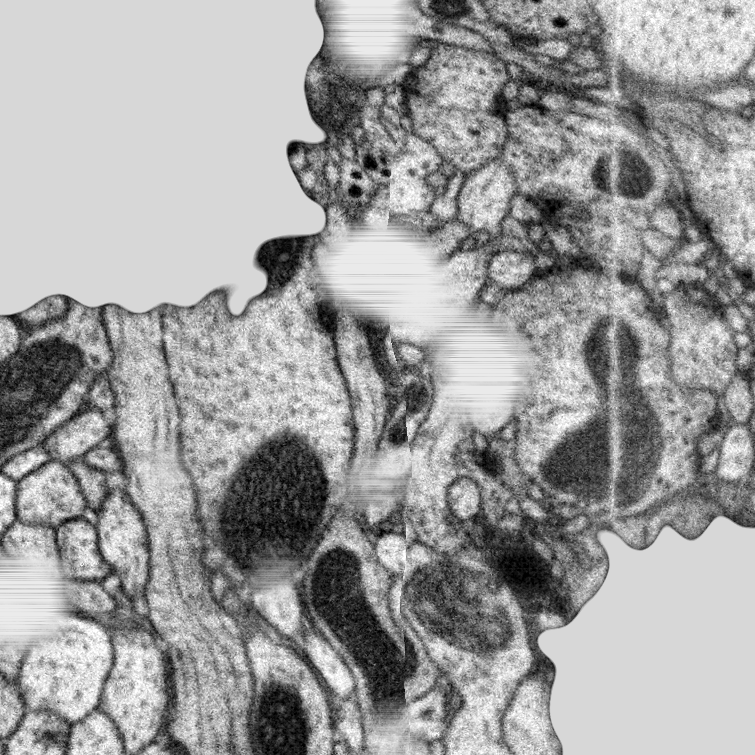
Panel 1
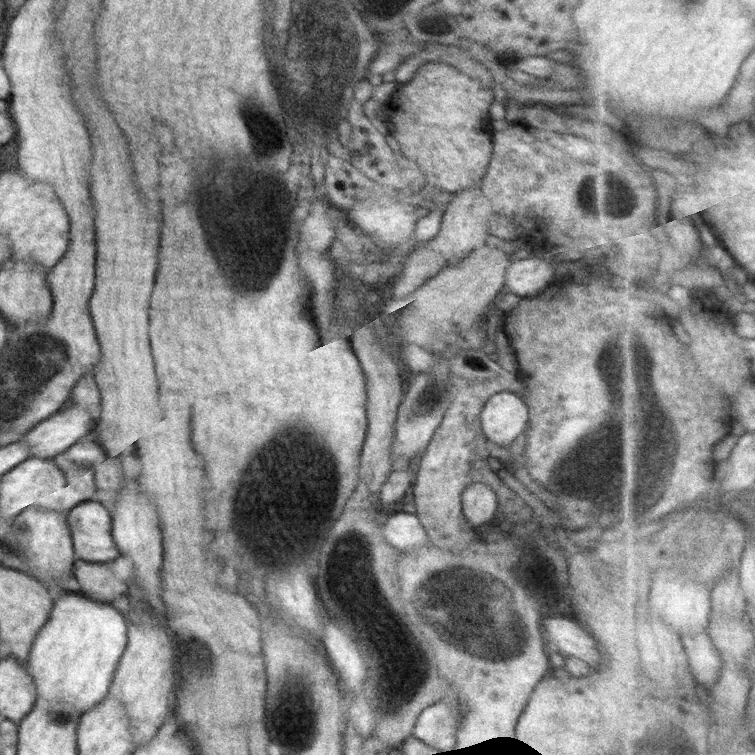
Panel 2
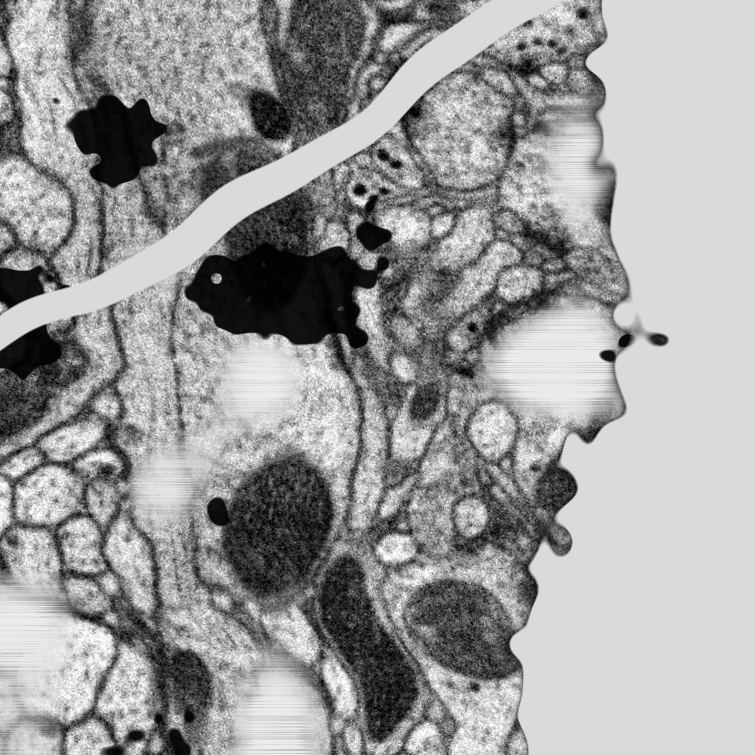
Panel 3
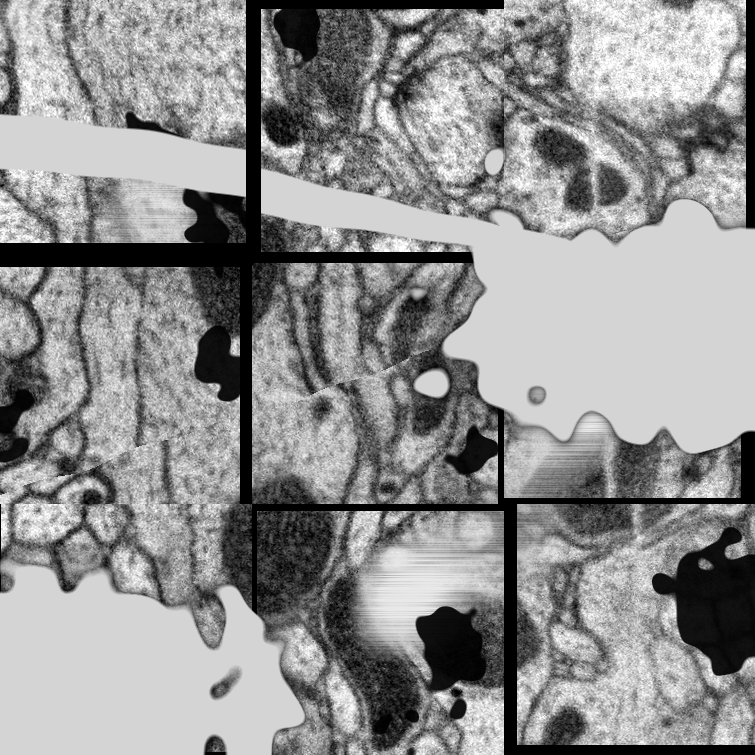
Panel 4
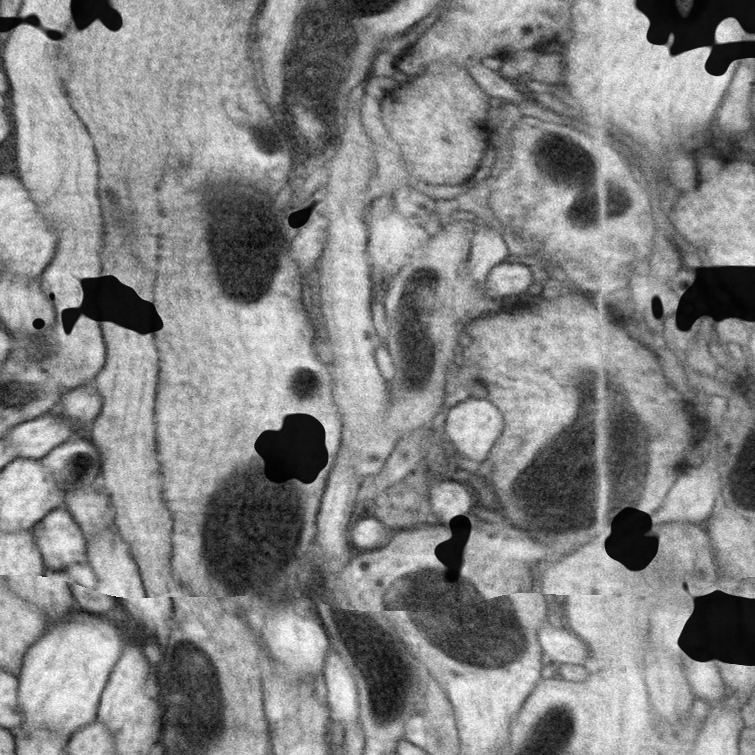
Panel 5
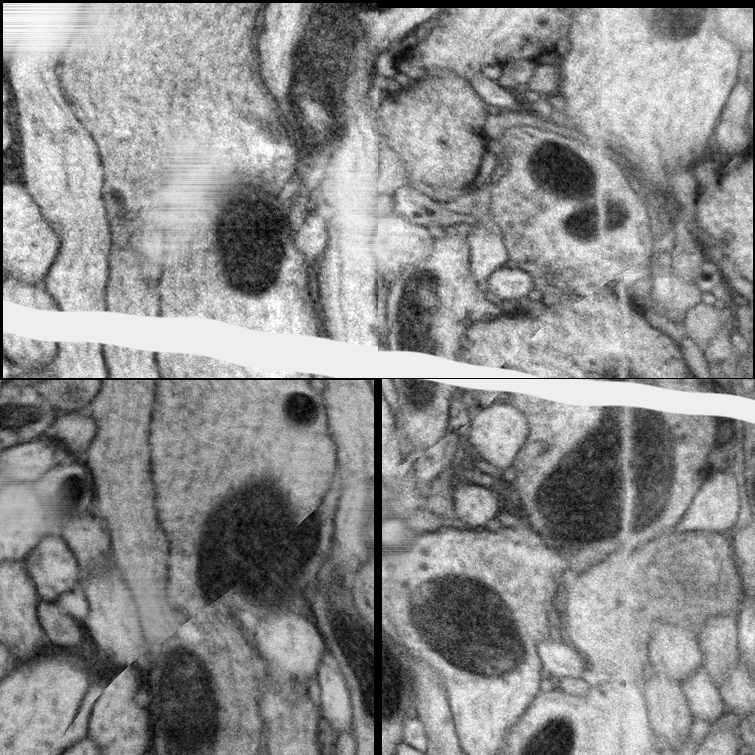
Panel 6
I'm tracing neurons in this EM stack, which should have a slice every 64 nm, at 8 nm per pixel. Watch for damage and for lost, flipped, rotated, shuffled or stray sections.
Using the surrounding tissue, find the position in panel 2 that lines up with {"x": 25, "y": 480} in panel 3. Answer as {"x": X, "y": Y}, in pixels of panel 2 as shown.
{"x": 6, "y": 477}

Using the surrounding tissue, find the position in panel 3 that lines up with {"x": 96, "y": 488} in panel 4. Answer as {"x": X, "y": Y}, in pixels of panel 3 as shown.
{"x": 108, "y": 461}

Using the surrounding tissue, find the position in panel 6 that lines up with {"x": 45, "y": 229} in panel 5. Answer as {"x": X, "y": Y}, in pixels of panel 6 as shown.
{"x": 50, "y": 231}

